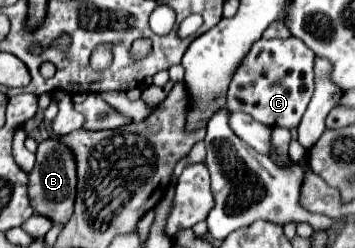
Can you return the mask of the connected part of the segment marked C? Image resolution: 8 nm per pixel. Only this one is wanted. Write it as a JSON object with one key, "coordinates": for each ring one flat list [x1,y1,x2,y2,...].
{"coordinates":[[259,39,237,69,229,93,227,109,243,111,267,127,297,129,313,95,315,53,299,39]]}

